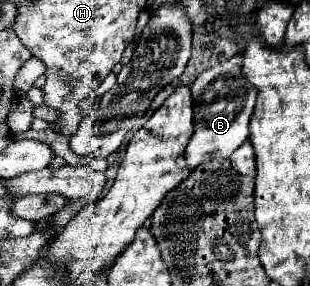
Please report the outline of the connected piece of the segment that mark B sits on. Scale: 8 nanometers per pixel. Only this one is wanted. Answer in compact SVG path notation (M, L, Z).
M238 56L204 70L190 86L194 104L194 136L186 148L184 160L192 168L208 158L228 158L246 138L250 116L256 106L256 88L242 76Z

